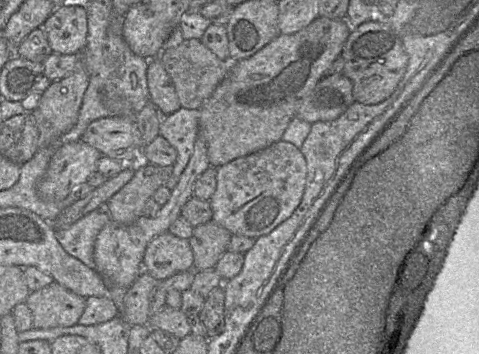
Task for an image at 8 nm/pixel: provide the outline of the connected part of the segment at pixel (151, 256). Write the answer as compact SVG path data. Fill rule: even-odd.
M168 231L152 239L146 246L142 272L146 272L157 280L166 280L178 273L192 270L194 255L189 239L179 238Z

